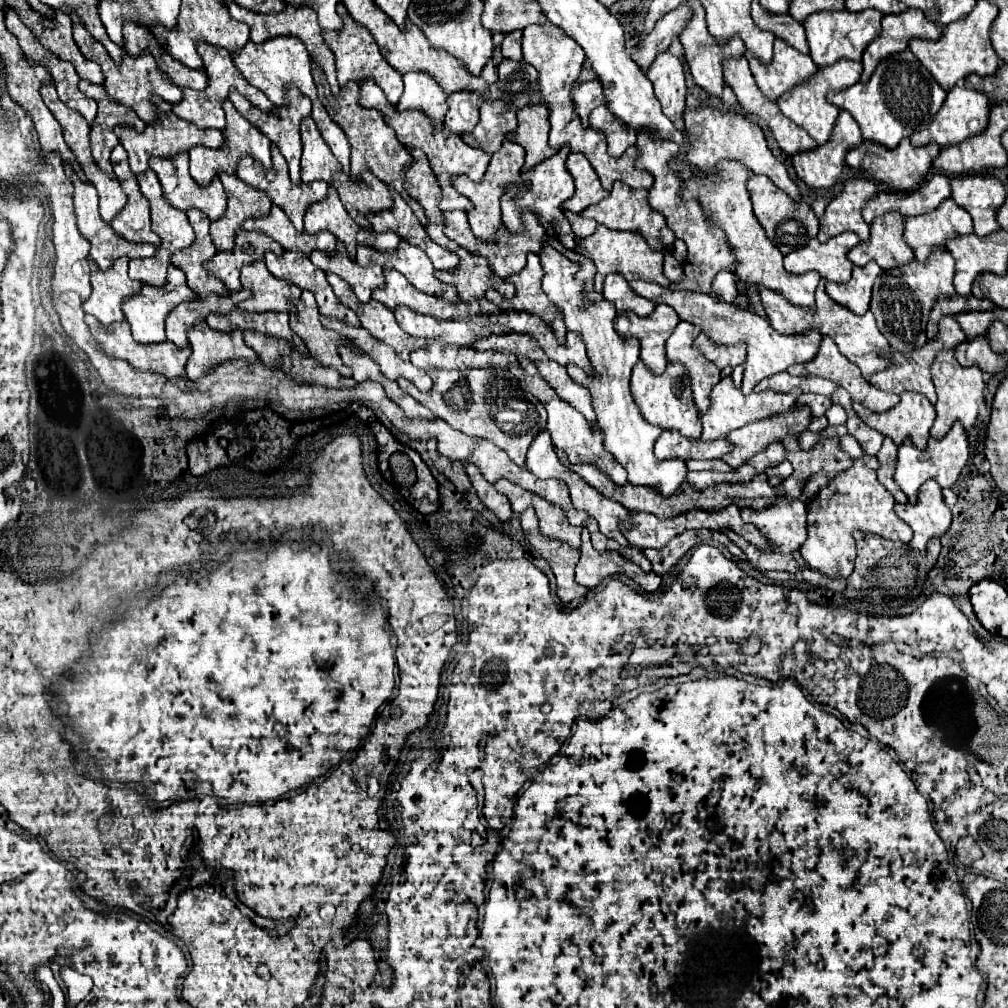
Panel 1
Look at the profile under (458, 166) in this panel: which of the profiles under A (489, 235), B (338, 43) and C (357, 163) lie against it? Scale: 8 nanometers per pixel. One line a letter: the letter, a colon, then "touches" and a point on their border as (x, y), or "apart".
A: touches (471, 180)
B: touches (380, 89)
C: touches (381, 118)

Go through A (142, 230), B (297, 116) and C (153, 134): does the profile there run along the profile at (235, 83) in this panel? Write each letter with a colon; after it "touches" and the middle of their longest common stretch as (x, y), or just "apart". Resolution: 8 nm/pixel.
A: apart
B: touches (251, 103)
C: touches (193, 123)

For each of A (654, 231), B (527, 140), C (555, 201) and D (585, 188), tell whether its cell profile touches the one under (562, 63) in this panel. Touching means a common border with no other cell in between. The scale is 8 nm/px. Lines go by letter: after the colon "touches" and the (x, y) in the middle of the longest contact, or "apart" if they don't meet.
A: touches (627, 185)
B: touches (550, 128)
C: touches (567, 148)
D: touches (592, 167)

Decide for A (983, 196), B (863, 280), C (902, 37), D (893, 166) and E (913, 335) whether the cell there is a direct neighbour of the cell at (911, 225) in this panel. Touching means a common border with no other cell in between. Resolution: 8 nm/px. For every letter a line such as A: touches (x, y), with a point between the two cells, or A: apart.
A: touches (966, 211)
B: apart
C: apart
D: apart
E: touches (930, 257)

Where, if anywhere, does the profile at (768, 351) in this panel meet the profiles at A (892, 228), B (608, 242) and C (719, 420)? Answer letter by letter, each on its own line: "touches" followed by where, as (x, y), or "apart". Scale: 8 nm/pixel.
A: apart
B: touches (650, 280)
C: touches (745, 393)

